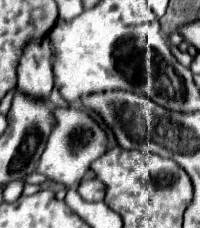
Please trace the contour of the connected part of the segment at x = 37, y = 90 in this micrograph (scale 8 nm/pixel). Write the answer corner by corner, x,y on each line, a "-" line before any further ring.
42,38
30,42
20,58
18,90
22,90
26,96
48,102
52,86
54,86
54,72
52,72
50,40

